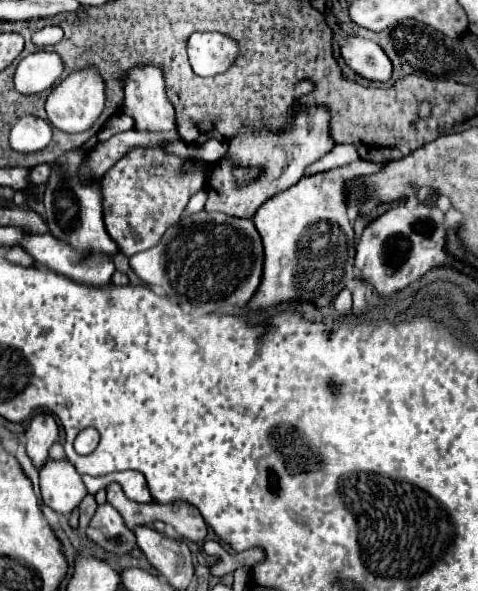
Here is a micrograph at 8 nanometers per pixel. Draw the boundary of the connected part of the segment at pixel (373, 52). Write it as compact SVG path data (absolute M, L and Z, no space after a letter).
M349 37L341 47L341 55L347 65L365 79L387 81L391 77L391 61L383 53L383 49L369 39Z

